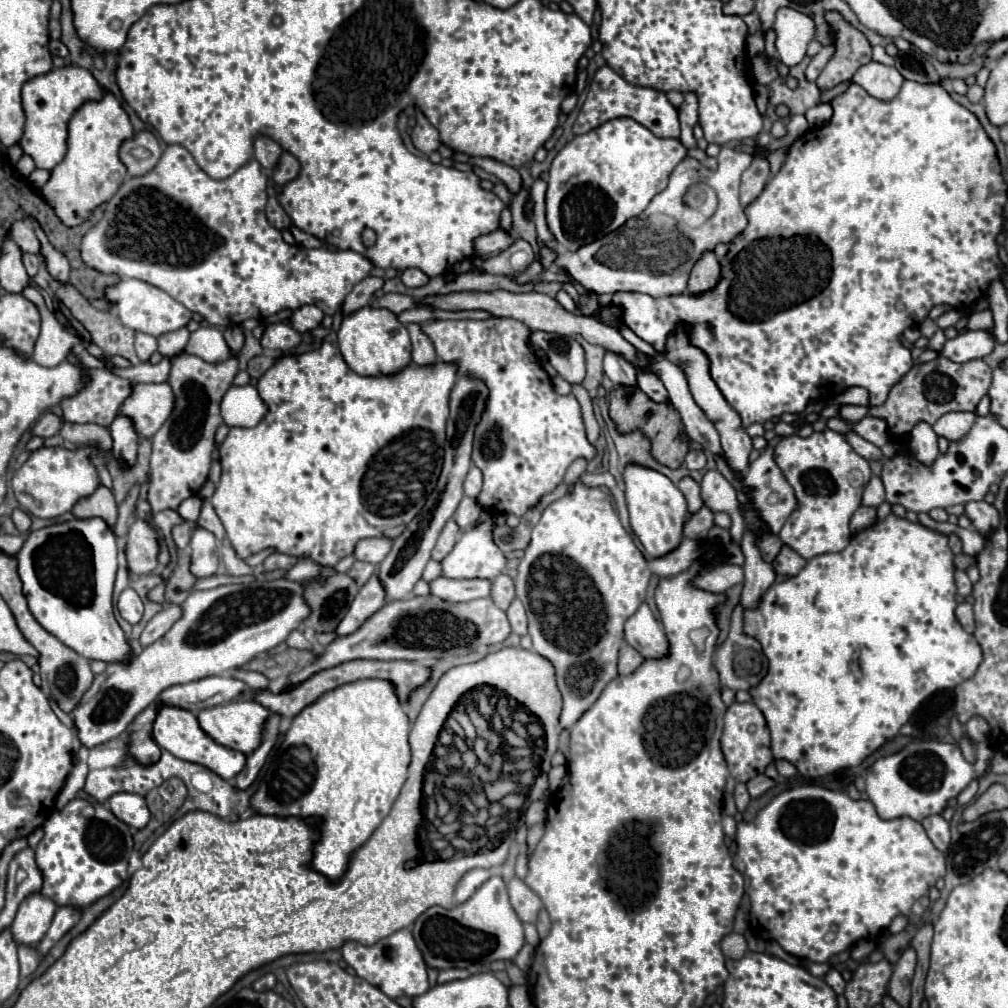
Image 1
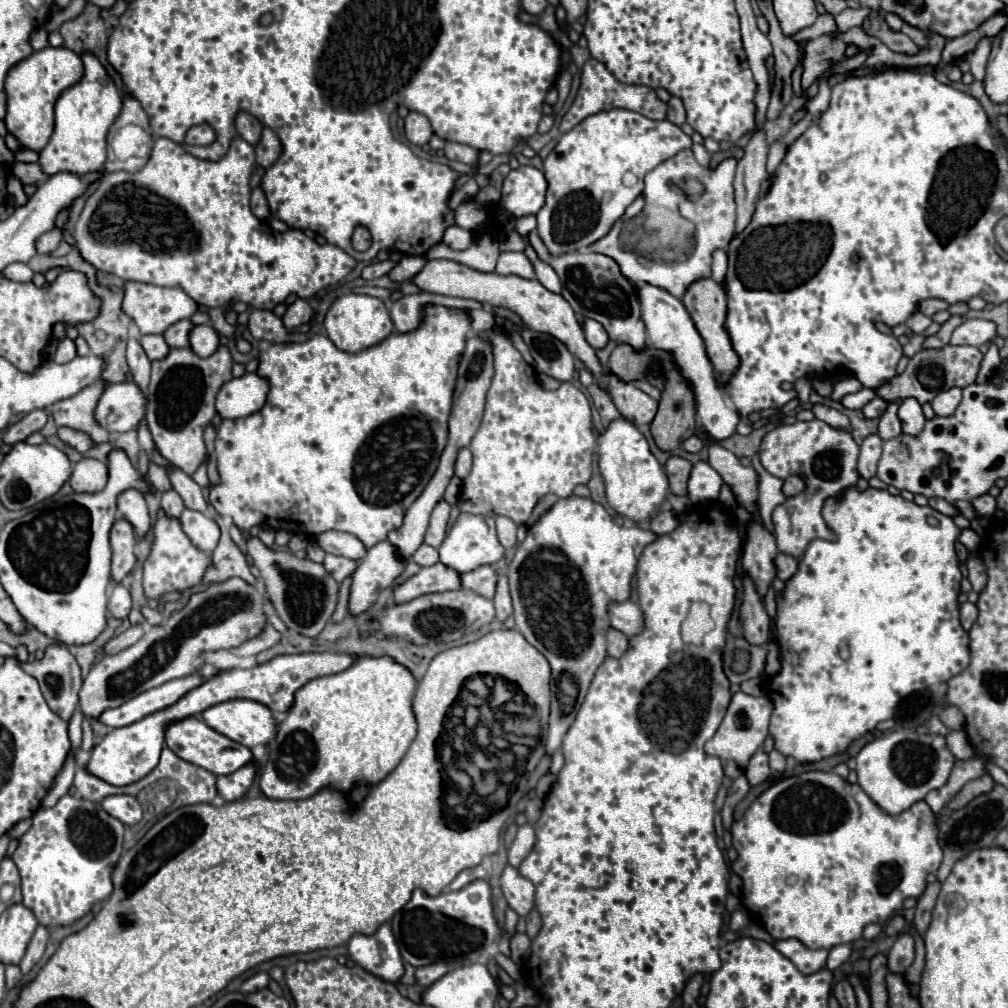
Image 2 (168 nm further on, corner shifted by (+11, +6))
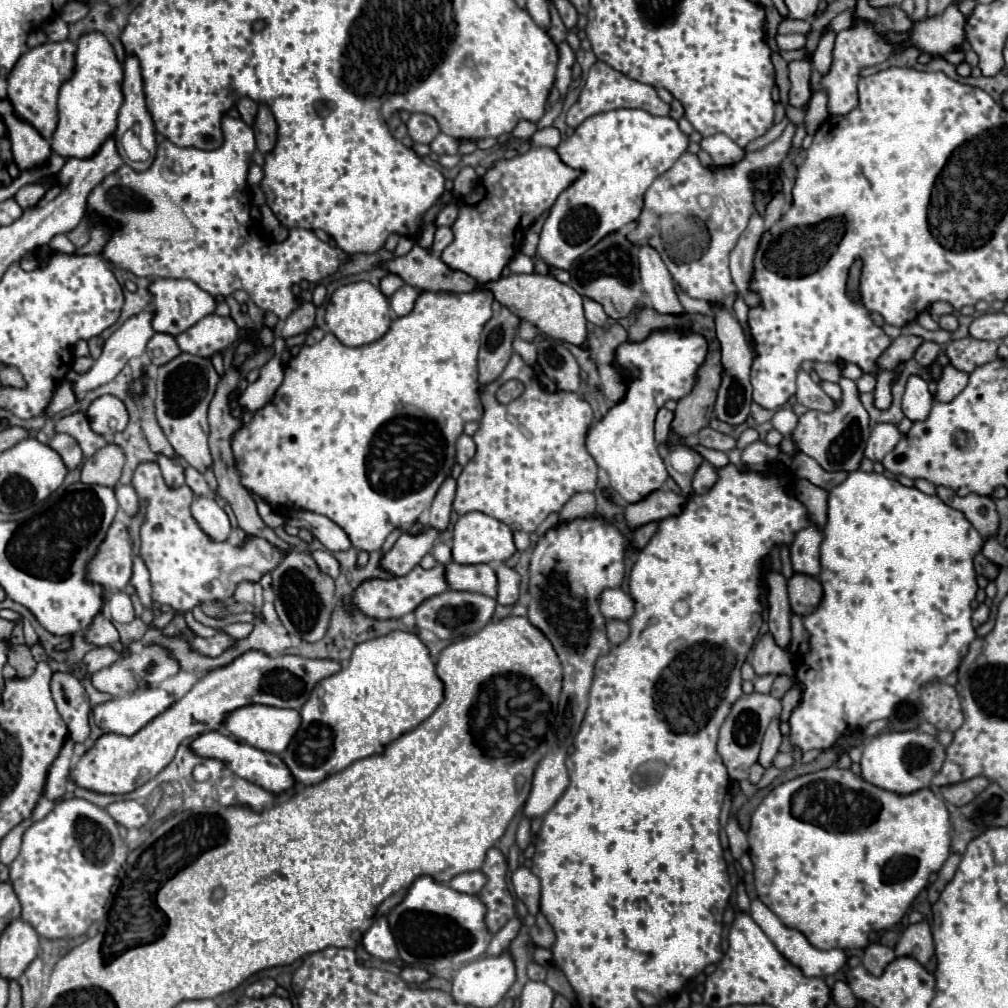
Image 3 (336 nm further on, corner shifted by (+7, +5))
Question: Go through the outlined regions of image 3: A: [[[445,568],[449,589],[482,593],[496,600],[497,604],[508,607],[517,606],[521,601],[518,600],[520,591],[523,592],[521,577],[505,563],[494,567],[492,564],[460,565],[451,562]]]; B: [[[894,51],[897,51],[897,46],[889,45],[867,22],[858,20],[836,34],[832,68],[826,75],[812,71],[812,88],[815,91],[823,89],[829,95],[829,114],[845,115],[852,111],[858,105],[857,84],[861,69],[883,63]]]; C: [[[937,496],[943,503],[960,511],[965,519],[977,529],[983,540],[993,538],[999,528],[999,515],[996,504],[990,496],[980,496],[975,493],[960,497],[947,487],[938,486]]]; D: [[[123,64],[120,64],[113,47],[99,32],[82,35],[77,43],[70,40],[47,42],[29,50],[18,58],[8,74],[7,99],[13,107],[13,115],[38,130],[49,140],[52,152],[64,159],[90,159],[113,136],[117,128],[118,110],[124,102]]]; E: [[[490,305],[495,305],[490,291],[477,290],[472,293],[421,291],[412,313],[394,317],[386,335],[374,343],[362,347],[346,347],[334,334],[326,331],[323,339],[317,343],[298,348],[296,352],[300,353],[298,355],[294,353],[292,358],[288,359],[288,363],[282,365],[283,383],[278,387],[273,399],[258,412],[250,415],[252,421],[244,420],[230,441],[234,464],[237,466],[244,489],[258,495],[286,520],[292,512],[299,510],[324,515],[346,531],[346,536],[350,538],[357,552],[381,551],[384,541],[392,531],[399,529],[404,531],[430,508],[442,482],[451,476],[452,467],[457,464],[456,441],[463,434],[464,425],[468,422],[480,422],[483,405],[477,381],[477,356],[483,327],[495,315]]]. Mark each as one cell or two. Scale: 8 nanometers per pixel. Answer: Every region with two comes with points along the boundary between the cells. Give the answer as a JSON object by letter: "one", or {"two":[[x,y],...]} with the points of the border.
{"A":{"two":[[495,567],[496,583],[495,599]]},"B":"one","C":"one","D":{"two":[[77,43],[73,72],[58,91],[56,102],[58,120],[51,137],[48,139]]},"E":"one"}

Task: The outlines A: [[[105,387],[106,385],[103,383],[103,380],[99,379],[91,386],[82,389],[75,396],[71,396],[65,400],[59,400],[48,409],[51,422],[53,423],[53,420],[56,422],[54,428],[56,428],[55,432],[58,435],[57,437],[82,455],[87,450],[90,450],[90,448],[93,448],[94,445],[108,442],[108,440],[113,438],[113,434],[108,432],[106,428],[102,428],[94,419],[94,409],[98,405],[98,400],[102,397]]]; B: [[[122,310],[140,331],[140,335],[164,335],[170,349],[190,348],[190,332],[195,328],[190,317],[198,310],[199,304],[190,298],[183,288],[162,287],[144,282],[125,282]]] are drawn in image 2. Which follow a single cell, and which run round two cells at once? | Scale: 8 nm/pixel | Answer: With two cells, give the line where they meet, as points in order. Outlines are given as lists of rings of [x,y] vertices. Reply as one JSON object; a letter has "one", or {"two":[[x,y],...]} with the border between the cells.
{"A":{"two":[[56,428],[67,426],[71,429],[83,431],[95,444]]},"B":{"two":[[189,319],[179,319],[162,334]]}}

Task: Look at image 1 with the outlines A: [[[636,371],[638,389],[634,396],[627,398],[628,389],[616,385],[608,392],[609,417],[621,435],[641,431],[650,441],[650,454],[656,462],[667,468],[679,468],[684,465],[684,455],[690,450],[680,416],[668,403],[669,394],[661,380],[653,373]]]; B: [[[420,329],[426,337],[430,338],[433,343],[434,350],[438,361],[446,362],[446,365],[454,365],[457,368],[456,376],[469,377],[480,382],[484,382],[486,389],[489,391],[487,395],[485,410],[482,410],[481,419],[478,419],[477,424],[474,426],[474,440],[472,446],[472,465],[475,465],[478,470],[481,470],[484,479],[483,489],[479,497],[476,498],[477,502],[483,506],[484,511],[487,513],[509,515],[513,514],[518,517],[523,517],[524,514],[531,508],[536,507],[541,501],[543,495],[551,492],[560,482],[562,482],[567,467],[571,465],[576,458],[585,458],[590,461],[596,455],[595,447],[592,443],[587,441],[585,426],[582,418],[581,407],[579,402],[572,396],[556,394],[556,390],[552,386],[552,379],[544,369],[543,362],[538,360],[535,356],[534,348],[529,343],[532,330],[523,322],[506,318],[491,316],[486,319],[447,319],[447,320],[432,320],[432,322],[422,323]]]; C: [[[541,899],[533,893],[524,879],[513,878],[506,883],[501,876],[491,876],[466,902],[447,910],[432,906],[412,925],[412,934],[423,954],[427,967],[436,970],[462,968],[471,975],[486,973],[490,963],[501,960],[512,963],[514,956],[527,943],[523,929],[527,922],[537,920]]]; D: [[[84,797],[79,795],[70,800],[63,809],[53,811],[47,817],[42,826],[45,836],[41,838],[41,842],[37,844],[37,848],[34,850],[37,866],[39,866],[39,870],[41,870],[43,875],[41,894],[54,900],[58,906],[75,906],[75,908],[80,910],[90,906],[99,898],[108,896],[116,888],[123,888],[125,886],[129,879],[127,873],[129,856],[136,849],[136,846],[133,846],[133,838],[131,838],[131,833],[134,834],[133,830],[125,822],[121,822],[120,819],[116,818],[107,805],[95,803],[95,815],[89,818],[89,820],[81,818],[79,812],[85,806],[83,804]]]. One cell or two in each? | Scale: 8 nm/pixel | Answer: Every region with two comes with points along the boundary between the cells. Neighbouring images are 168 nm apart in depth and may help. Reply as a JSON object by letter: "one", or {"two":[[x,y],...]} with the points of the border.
{"A":{"two":[[637,389],[653,401],[668,403]]},"B":"one","C":{"two":[[506,883],[505,888],[509,903],[525,927]]},"D":"one"}

